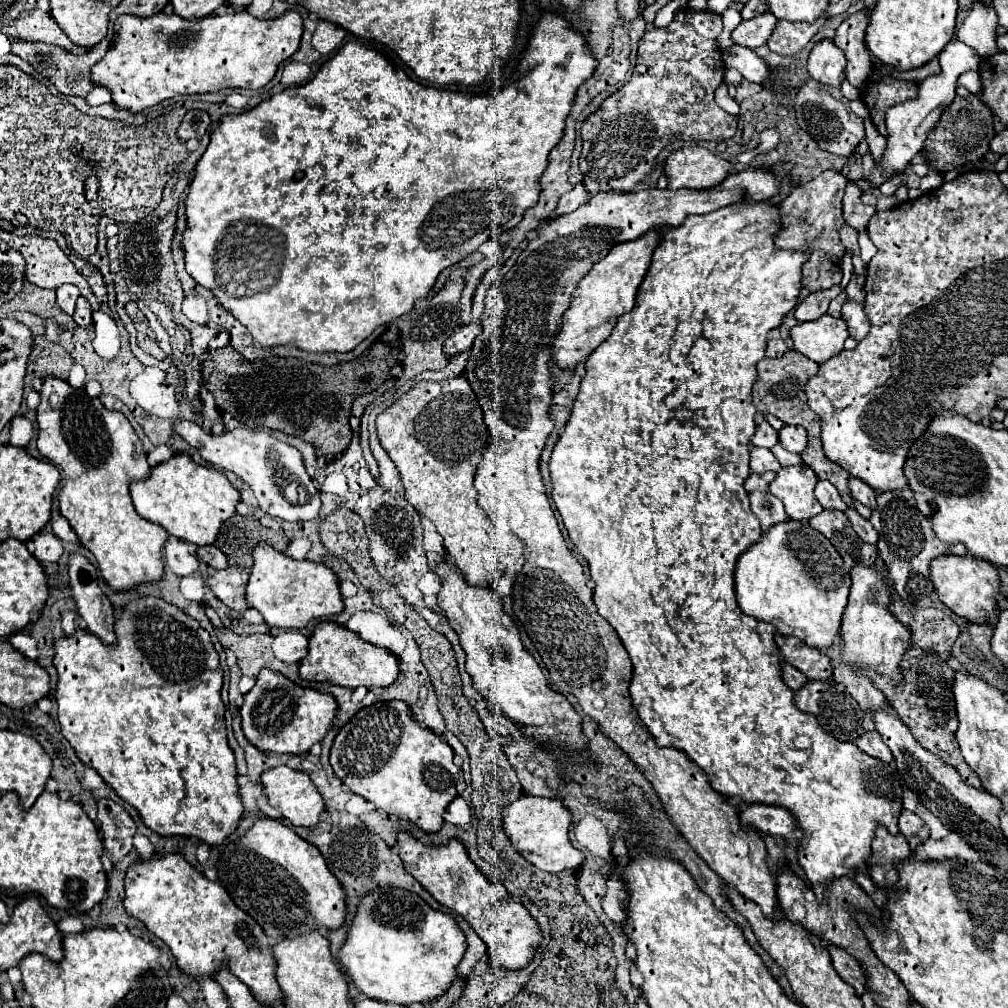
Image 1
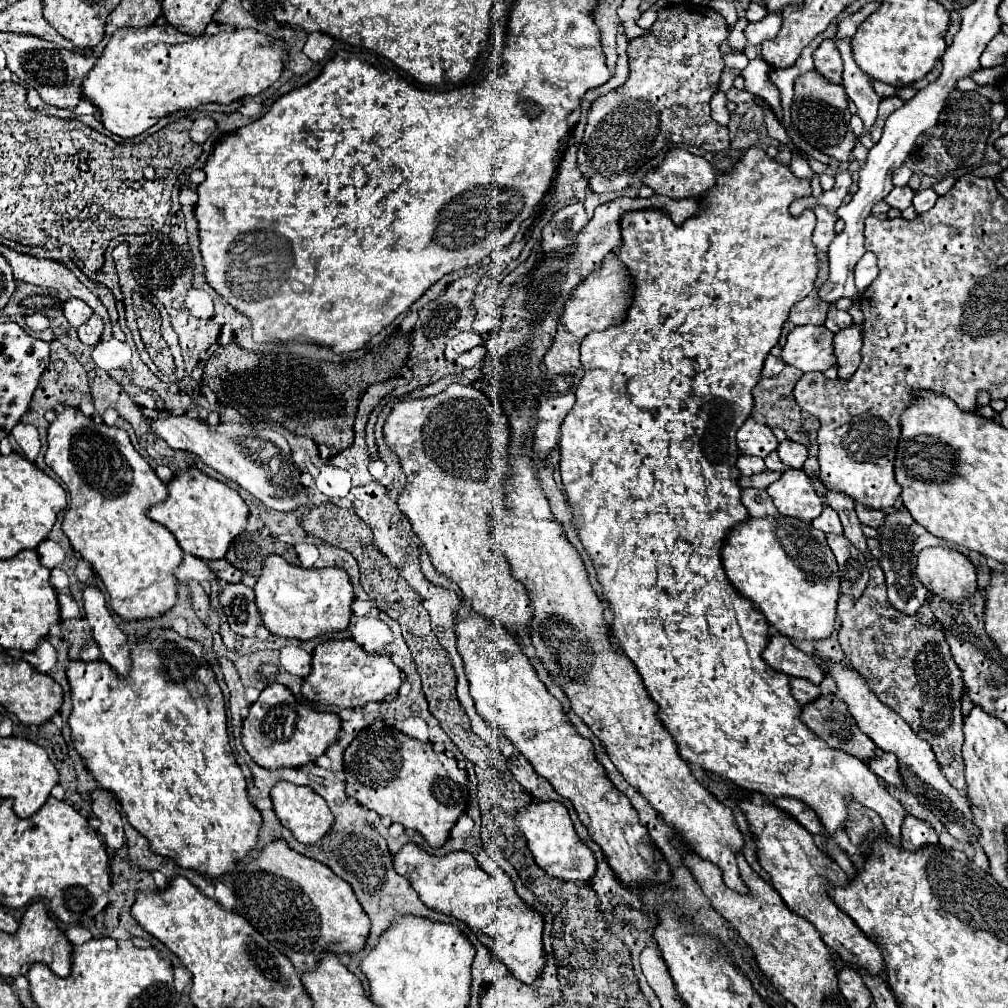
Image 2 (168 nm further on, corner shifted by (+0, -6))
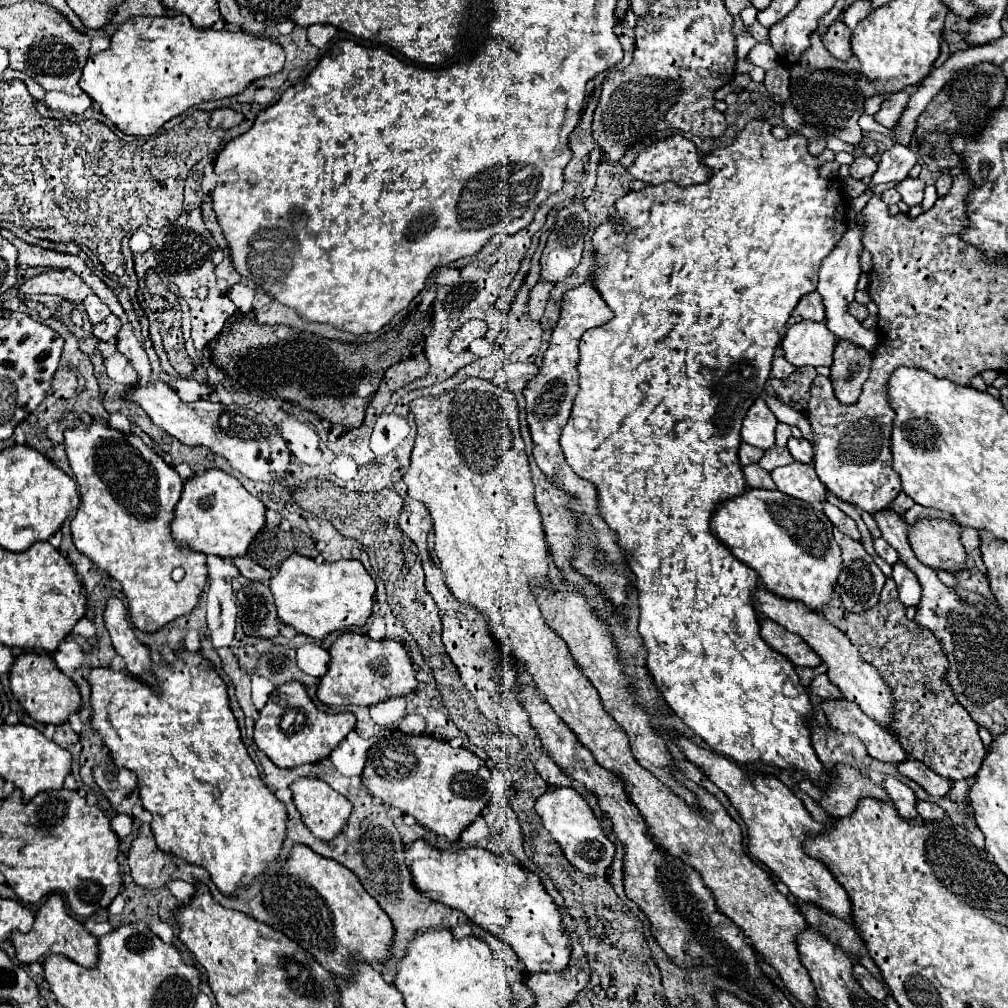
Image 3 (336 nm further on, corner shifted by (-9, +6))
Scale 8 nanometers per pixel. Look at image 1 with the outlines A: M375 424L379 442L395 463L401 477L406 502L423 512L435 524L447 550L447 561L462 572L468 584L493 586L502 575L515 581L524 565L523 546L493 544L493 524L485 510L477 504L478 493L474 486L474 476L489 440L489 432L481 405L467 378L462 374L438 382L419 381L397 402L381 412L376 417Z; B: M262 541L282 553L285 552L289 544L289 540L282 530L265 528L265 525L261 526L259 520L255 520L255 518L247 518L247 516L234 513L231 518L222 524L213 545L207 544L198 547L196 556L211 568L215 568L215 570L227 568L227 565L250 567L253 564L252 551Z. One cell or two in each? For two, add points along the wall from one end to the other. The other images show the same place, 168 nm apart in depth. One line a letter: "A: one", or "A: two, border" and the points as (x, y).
A: one
B: two, border (213, 545), (227, 558), (228, 564)

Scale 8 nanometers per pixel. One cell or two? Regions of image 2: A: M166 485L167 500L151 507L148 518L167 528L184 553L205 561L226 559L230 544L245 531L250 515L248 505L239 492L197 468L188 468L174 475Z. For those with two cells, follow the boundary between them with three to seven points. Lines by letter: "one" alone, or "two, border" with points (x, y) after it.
A: one

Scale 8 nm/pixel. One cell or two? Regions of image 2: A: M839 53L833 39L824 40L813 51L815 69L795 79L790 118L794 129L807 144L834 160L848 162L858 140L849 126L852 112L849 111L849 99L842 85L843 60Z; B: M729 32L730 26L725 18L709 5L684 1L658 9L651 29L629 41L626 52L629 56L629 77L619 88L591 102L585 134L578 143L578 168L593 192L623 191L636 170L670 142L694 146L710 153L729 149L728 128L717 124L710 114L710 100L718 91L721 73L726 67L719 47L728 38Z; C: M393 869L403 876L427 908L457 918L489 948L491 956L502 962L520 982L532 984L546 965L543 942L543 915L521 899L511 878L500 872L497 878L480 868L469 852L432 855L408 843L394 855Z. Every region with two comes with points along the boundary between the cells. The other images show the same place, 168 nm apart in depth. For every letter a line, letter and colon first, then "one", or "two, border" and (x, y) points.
A: two, border (814, 70), (816, 69), (830, 81), (841, 84)
B: one
C: one

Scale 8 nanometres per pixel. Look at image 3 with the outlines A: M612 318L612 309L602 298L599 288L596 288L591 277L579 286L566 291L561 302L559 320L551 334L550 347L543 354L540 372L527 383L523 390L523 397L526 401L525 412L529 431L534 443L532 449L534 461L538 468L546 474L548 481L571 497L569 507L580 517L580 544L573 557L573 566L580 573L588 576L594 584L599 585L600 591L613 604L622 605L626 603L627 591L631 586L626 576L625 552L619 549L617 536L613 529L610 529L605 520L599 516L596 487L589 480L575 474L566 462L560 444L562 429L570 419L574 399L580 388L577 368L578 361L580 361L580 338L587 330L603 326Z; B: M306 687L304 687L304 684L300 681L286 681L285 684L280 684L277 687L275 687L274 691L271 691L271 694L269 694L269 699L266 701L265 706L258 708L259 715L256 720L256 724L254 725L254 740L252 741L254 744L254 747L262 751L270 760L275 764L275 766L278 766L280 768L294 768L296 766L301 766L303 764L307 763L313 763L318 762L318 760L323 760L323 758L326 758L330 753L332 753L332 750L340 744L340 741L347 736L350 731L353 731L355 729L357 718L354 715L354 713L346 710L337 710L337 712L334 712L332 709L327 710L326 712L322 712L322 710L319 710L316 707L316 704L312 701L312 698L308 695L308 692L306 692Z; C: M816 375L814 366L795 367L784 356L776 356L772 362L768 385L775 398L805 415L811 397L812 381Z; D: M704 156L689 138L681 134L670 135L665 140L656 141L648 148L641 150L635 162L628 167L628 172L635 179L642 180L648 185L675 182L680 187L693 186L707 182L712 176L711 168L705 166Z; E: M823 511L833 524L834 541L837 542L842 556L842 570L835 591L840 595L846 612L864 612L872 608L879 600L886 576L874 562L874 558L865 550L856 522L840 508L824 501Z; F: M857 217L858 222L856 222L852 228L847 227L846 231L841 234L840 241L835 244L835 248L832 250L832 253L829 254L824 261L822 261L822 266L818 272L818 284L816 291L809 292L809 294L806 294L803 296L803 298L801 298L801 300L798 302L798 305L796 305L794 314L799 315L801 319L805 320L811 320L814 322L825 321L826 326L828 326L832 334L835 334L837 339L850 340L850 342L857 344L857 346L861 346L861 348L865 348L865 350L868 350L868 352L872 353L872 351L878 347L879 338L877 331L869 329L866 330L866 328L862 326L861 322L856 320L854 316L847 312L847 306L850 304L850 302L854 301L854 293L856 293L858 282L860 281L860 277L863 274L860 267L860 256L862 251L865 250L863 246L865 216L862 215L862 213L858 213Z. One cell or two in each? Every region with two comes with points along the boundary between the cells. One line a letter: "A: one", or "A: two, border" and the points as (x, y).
A: one
B: one
C: two, border (795, 367), (793, 372), (784, 378), (771, 377)
D: one
E: two, border (833, 527), (837, 527), (852, 538), (860, 541)
F: two, border (816, 291), (819, 293), (825, 308), (825, 320)

